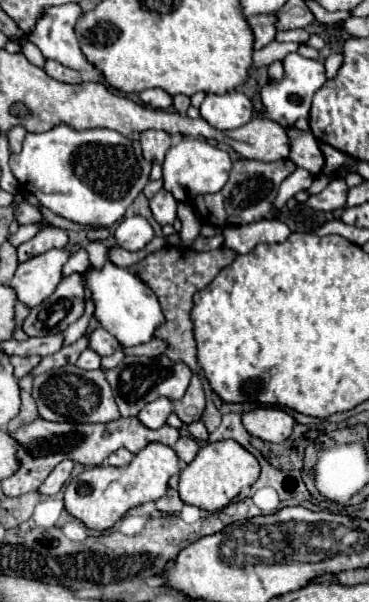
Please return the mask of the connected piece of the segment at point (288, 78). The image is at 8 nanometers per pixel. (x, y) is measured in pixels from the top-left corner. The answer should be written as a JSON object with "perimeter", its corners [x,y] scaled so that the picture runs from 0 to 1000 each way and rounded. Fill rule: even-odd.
{"perimeter":[[[786,88],[764,105],[770,105],[770,131],[759,138],[732,135],[705,148],[715,181],[699,184],[694,191],[737,198],[737,201],[759,204],[764,211],[791,211],[808,198],[835,194],[846,161],[883,138],[883,121],[878,121],[878,105],[851,101],[851,98],[829,98],[808,88]]]}

